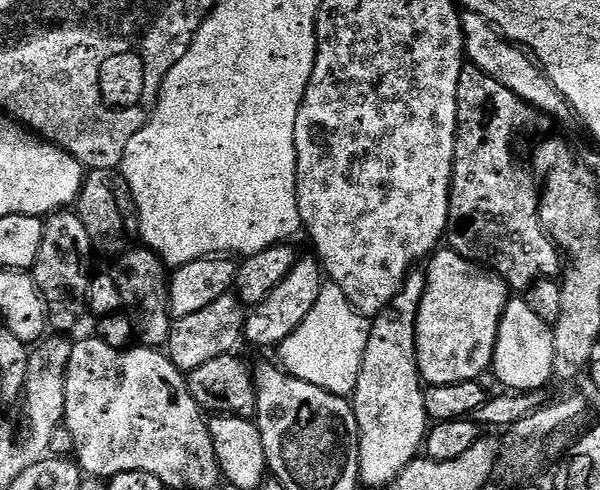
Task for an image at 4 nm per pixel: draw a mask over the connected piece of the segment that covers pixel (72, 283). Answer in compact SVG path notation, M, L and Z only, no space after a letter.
M63 209L55 211L53 215L45 216L42 225L42 244L38 250L32 274L46 302L49 326L53 330L54 327L58 330L55 332L70 333L66 331L72 330L81 321L82 314L84 316L87 314L86 294L88 293L91 274L95 270L94 259L96 260L96 252L90 240L90 234L88 233L88 229L84 229L84 221L78 215L77 210Z

